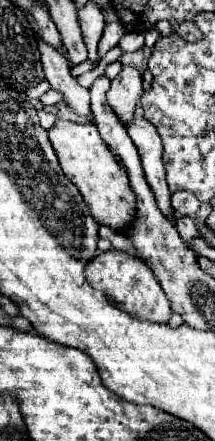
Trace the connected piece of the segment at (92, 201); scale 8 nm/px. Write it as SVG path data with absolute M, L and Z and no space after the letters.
M57 118L57 124L49 130L49 140L57 152L63 174L79 188L81 196L91 208L91 216L101 224L109 226L115 232L121 232L127 222L131 222L131 214L135 214L135 196L131 194L131 186L127 186L127 174L107 146L103 146L103 138L99 138L99 130L95 124L75 124L71 120Z

